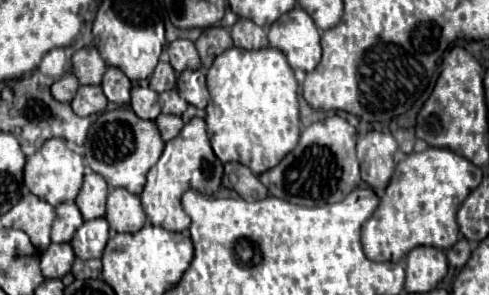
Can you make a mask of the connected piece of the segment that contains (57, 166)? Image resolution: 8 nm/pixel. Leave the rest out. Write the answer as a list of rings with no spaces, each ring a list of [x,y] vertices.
[[[48,139],[32,157],[28,157],[24,167],[24,183],[26,187],[40,199],[58,207],[60,203],[76,199],[84,179],[84,161],[78,153],[68,149],[64,139]]]

